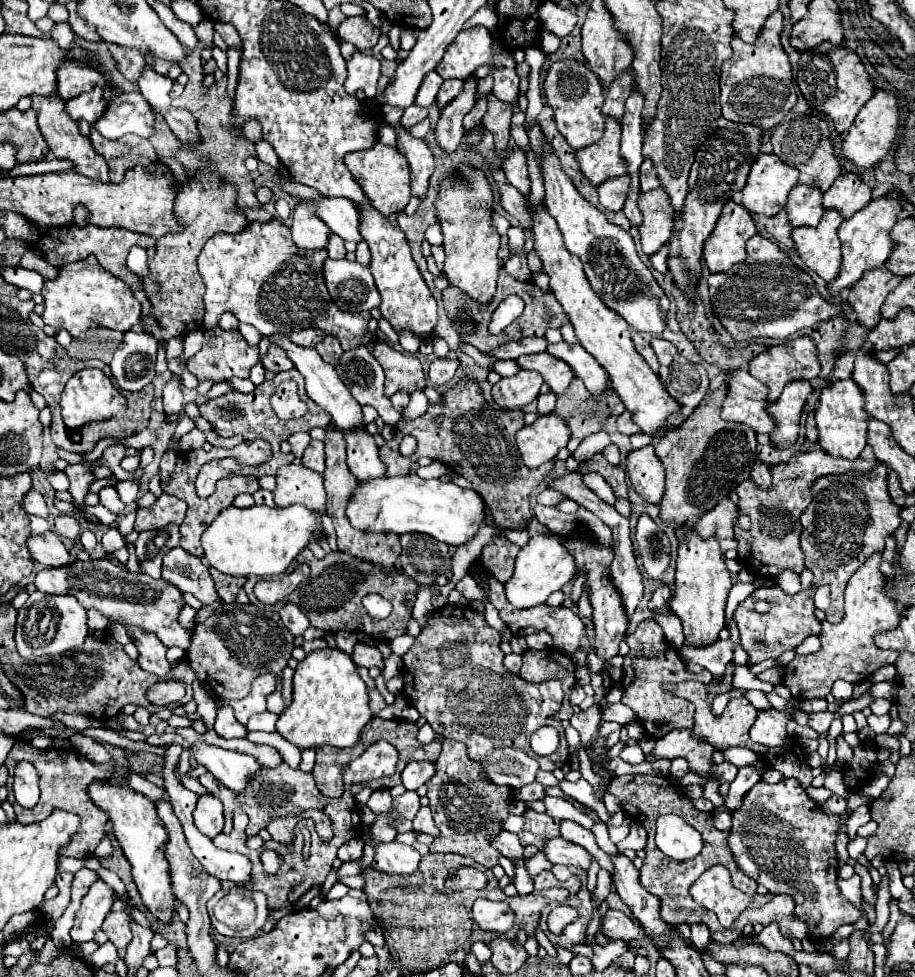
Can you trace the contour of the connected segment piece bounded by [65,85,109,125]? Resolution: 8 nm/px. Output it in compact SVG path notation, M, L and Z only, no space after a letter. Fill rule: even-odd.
M93 87L87 93L81 93L79 97L73 97L71 101L65 103L67 105L67 113L71 113L71 117L75 121L85 119L87 123L95 123L103 117L103 113L107 111L107 99L103 97L103 87Z

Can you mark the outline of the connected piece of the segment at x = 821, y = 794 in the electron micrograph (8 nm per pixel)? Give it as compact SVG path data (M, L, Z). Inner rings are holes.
M809 787L807 789L807 795L817 803L817 805L823 805L833 793L829 791L829 789L825 789L825 787L819 787L819 789L815 789L815 787Z

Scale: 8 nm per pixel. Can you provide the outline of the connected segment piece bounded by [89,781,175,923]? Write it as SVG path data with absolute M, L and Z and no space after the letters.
M95 781L89 789L91 799L95 805L99 805L113 823L113 833L123 847L125 857L131 863L131 873L137 883L137 889L141 893L143 905L147 911L157 917L163 923L169 923L175 913L175 895L171 889L171 877L169 877L169 863L165 859L165 843L167 843L167 831L161 823L155 805L141 793L135 793L125 787L109 785L103 781Z

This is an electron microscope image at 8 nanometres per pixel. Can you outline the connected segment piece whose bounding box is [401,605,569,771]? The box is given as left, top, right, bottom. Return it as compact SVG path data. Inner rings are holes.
M447 605L437 611L441 617L437 621L427 621L421 635L409 647L403 659L403 695L409 703L429 719L433 731L441 737L451 737L467 745L467 749L485 751L499 749L503 745L515 745L527 755L533 755L543 771L561 769L567 763L569 751L559 745L549 757L535 755L529 747L531 735L543 727L551 725L563 737L563 727L553 721L551 715L559 711L563 689L561 681L527 683L517 675L503 669L501 633L493 629L485 617L467 607ZM445 611L445 617L441 615Z

